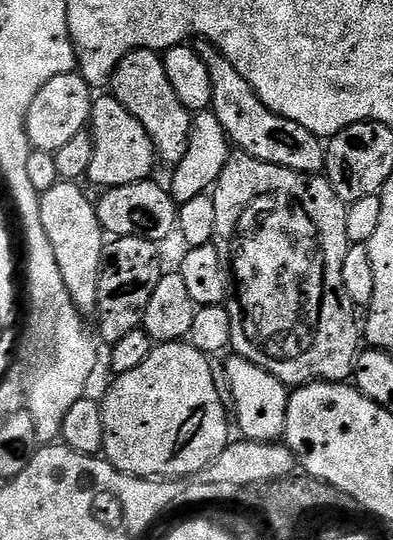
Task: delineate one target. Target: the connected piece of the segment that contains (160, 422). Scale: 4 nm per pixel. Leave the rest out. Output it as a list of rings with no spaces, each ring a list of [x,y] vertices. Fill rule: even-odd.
[[[189,341],[160,343],[151,346],[148,357],[144,357],[136,369],[117,376],[118,380],[100,399],[104,417],[102,455],[116,470],[126,475],[139,475],[141,479],[161,477],[166,481],[178,481],[181,475],[198,475],[201,471],[203,474],[214,464],[216,457],[232,442],[232,419],[223,392],[222,395],[218,392],[210,363],[208,356]]]

